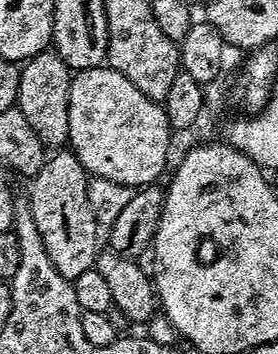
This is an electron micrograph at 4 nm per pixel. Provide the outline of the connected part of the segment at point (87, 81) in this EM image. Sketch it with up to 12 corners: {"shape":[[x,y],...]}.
{"shape":[[106,64],[71,79],[69,145],[119,166],[101,176],[158,182],[173,136],[164,106]]}

